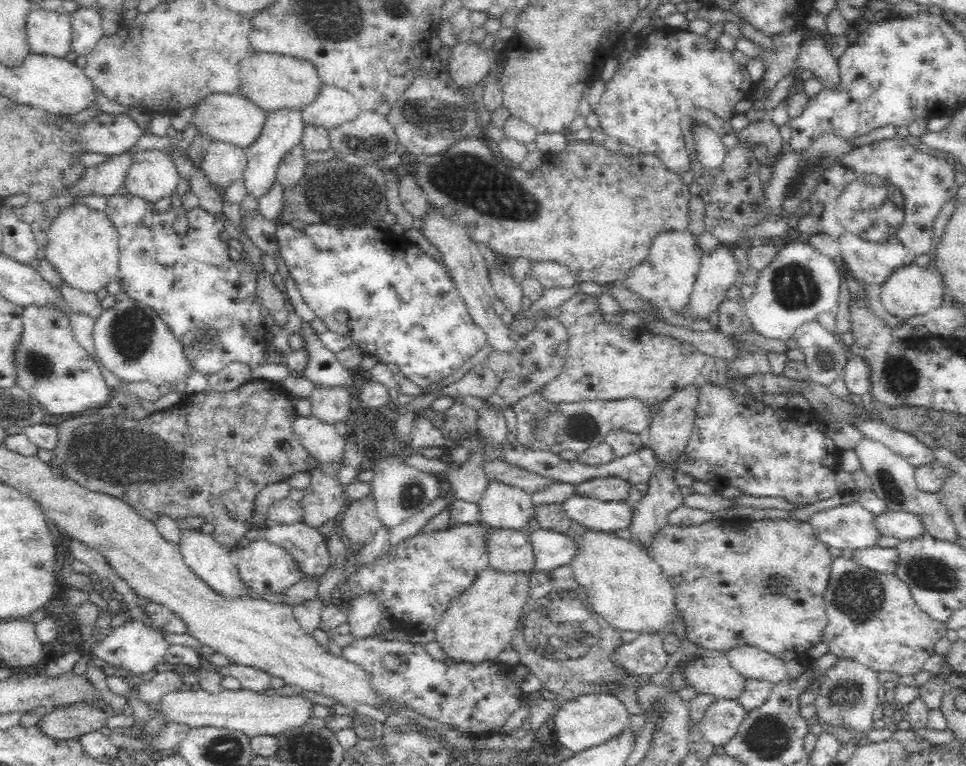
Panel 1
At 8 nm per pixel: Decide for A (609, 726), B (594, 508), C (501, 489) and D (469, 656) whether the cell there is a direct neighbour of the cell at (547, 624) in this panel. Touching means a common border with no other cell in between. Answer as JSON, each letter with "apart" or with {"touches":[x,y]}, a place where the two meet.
{"A":{"touches":[581,694]},"B":"apart","C":"apart","D":{"touches":[520,610]}}

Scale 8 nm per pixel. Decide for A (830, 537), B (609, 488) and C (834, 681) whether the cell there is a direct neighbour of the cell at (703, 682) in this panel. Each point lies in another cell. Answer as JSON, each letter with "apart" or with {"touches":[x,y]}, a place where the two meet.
{"A":"apart","B":"apart","C":"apart"}

